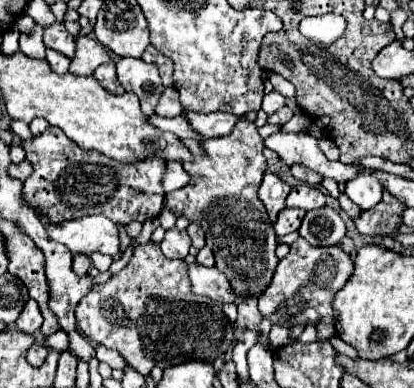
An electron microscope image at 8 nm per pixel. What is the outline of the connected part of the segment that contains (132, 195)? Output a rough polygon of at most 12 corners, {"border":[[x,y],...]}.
{"border":[[60,128],[22,140],[52,224],[158,218],[164,160],[122,164]]}

